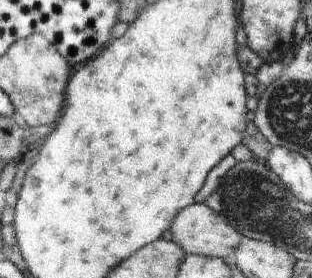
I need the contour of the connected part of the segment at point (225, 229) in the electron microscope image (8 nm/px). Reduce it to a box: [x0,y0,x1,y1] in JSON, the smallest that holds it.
[170,201,243,259]

